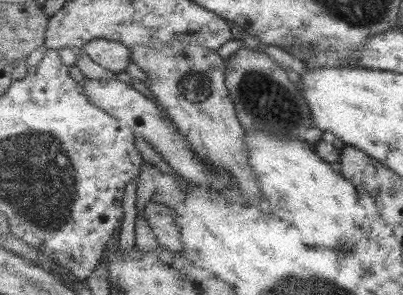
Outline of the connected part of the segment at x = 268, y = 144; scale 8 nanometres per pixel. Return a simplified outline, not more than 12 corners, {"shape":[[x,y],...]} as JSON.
{"shape":[[246,129],[274,215],[306,245],[350,246],[354,183],[302,139]]}

